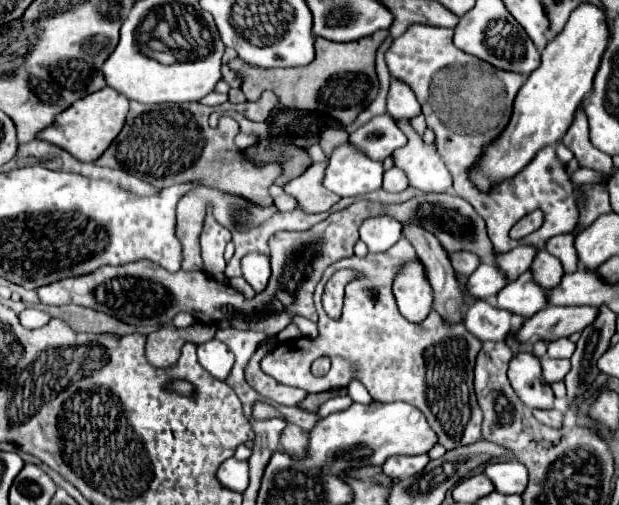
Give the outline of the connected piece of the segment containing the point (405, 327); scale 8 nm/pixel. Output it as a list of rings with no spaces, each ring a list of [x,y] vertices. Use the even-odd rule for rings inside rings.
[[[402,236],[398,244],[388,252],[368,252],[362,258],[350,256],[332,264],[324,272],[314,292],[314,302],[320,316],[320,336],[314,340],[298,338],[288,340],[286,344],[280,342],[260,364],[264,374],[272,376],[276,382],[302,388],[308,394],[346,388],[350,380],[358,376],[358,380],[368,388],[374,400],[402,400],[422,410],[428,424],[438,434],[438,442],[446,450],[452,450],[478,442],[482,438],[482,410],[474,396],[474,364],[482,342],[466,330],[464,320],[448,324],[442,320],[442,316],[438,316],[438,312],[430,312],[424,322],[412,324],[400,316],[392,294],[394,276],[398,274],[398,268],[402,268],[402,264],[408,264],[416,258],[418,254],[414,252],[414,246]],[[340,268],[356,268],[364,274],[364,278],[352,280],[346,286],[342,316],[340,320],[332,320],[322,310],[320,296],[324,292],[324,284]],[[322,356],[326,356],[332,366],[326,376],[316,378],[310,374],[310,364]]]

